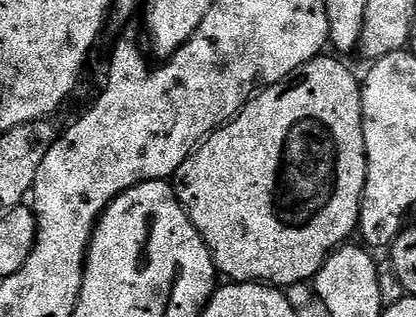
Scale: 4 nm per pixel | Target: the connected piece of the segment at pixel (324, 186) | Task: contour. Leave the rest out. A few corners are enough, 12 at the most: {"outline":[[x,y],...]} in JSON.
{"outline":[[319,56],[172,185],[231,283],[309,283],[362,215],[362,84]]}

